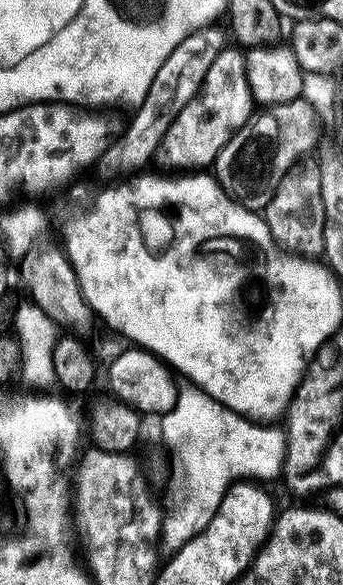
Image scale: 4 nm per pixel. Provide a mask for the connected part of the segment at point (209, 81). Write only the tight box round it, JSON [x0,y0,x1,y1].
[156,45,254,173]

